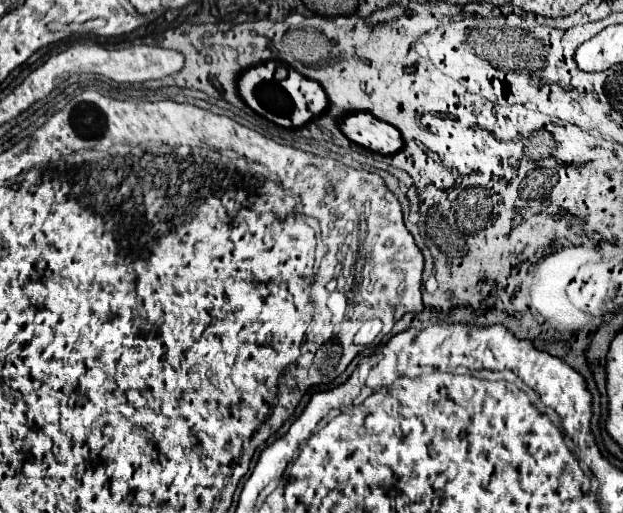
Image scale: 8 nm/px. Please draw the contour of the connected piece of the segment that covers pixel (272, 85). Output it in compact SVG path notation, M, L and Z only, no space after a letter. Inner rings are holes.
M269 61L259 67L243 71L243 77L239 79L239 95L255 113L259 113L261 117L269 119L279 127L301 129L303 125L311 123L315 117L323 115L329 109L327 93L317 81L311 81L293 69L289 69L289 75L283 81L277 81L275 71L277 71L277 63Z

